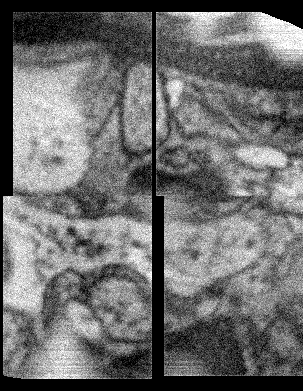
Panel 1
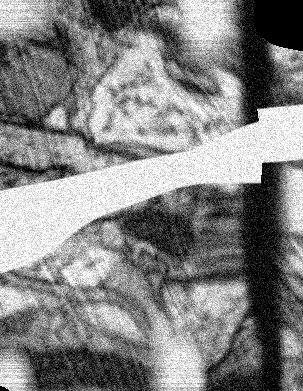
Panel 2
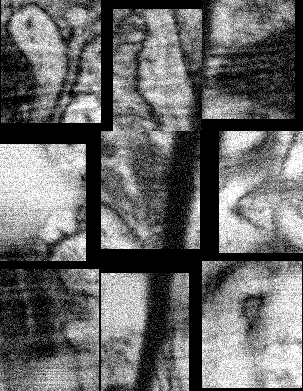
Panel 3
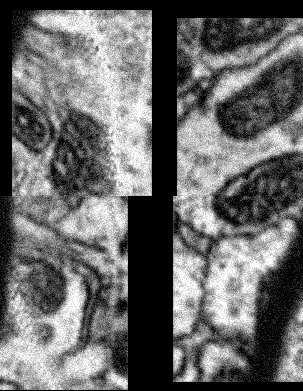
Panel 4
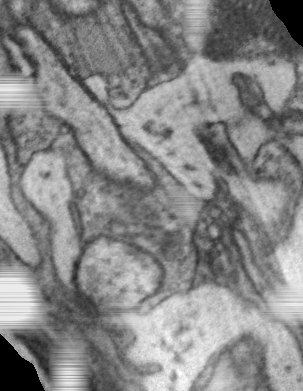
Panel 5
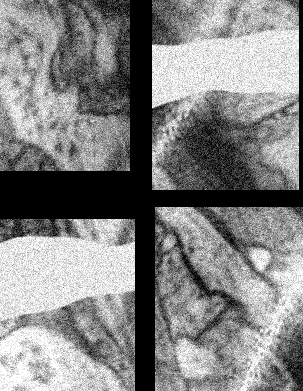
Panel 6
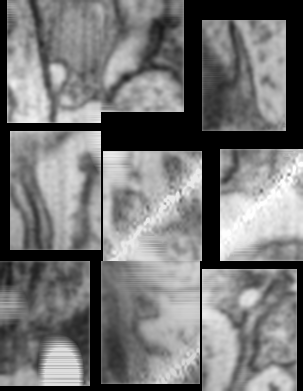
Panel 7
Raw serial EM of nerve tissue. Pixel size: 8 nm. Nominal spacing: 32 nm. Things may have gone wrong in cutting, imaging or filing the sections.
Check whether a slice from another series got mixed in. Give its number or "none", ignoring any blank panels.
4

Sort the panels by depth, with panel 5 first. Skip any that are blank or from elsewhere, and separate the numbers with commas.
5, 7, 3, 2, 6, 1

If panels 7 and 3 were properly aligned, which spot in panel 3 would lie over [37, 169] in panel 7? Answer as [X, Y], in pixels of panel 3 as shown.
[174, 337]

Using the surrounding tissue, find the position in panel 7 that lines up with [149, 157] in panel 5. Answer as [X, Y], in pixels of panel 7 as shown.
[242, 54]

